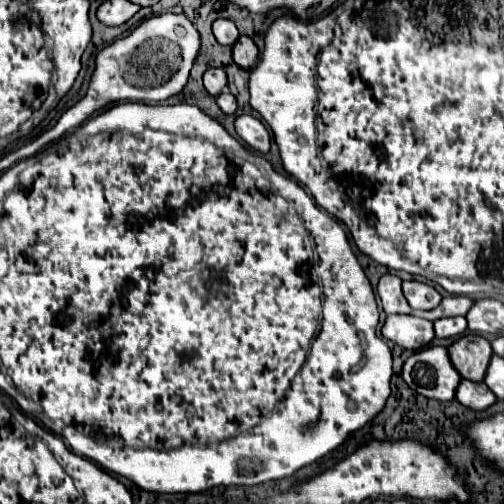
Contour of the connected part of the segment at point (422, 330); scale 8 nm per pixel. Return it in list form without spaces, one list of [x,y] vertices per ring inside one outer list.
[[[392,314],[386,318],[380,334],[386,340],[390,340],[390,342],[406,348],[406,350],[418,352],[432,342],[434,326],[432,326],[432,322],[418,318],[418,316]]]

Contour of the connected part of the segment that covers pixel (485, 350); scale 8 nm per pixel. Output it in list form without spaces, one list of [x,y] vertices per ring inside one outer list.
[[[464,334],[448,348],[448,354],[462,378],[482,382],[492,358],[492,346],[484,336]]]

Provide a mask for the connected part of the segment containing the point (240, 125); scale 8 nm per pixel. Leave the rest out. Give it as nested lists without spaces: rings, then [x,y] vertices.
[[[244,114],[244,116],[236,118],[236,132],[248,144],[248,148],[252,148],[254,152],[260,152],[260,154],[270,152],[270,134],[268,134],[266,126],[260,120],[256,120],[254,116]]]

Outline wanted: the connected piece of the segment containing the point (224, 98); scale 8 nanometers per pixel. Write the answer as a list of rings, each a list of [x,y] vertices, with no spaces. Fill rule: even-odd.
[[[222,92],[218,98],[216,98],[216,102],[218,102],[218,106],[220,106],[220,110],[224,112],[224,114],[234,114],[236,112],[236,98],[230,94],[230,92]]]

